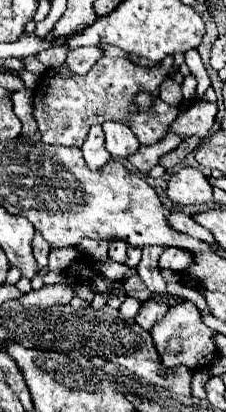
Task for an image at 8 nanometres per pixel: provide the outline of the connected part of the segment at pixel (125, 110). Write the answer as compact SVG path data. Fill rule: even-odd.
M167 56L156 67L141 67L127 59L101 57L95 67L85 73L73 73L65 63L47 69L33 95L33 119L39 127L41 141L49 145L81 147L87 139L91 125L103 125L105 121L121 121L134 132L140 143L153 145L165 137L171 121L179 113L179 107L163 103L159 99L159 85L167 78L173 64L173 56ZM137 93L153 93L155 107L133 111Z

